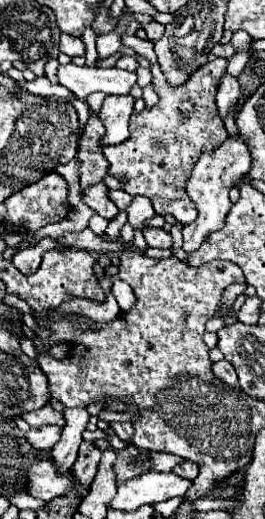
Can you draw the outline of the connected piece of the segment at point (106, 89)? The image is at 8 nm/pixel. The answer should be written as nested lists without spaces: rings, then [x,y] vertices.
[[[73,63],[59,65],[57,69],[59,85],[67,87],[77,99],[83,99],[89,93],[103,91],[105,95],[129,95],[129,89],[137,81],[137,73],[123,71],[117,67],[97,69],[97,67],[77,67]]]

